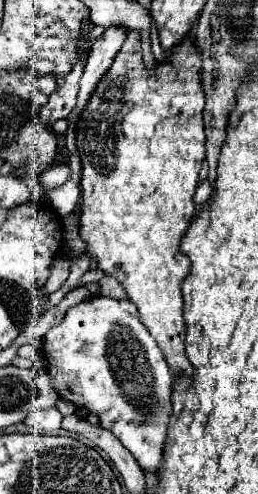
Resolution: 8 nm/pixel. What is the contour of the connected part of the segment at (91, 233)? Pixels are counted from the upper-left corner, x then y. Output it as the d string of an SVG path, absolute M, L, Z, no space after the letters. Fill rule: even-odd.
M127 34L127 40L113 60L113 66L99 82L89 106L83 110L77 126L77 150L83 164L83 202L79 236L87 244L81 259L73 260L70 274L65 283L43 304L43 312L59 304L61 299L74 287L86 272L86 264L93 258L97 266L119 280L125 288L127 298L137 306L141 322L147 326L157 346L161 348L173 378L191 376L193 368L185 356L183 340L183 298L181 284L189 274L189 258L179 250L185 232L195 218L193 194L199 182L199 170L205 160L205 134L203 134L203 106L205 94L201 86L201 58L189 38L179 44L167 62L159 64L155 72L143 66L139 36Z

